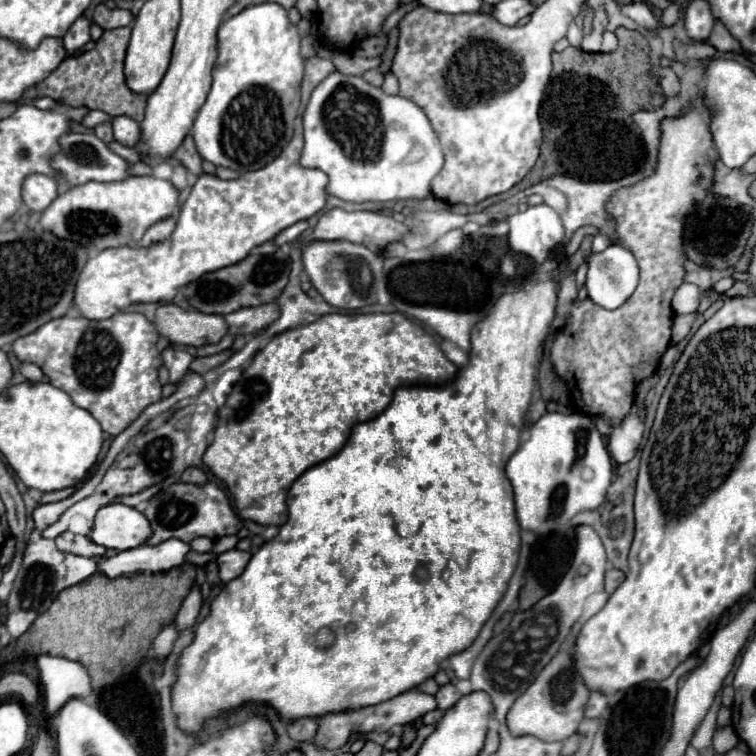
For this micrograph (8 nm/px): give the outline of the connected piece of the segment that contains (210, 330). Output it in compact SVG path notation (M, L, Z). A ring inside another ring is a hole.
M161 304L153 320L159 336L177 346L203 346L219 342L227 324L221 316L207 316L195 310L183 310L175 304Z

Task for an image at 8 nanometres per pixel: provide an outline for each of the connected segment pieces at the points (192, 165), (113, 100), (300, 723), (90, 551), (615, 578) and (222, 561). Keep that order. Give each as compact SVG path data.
M185 136L183 144L177 148L177 152L175 152L173 156L175 156L187 170L191 170L193 174L203 174L203 170L201 170L203 158L199 156L199 152L197 152L195 142L193 142L191 136Z
M115 28L115 30L105 30L103 36L95 42L95 48L81 54L81 56L67 56L47 80L41 80L37 88L37 98L49 96L53 100L61 100L71 106L89 106L91 110L103 110L111 116L129 116L137 122L143 120L145 116L145 106L147 106L147 96L145 94L135 94L125 86L125 74L123 74L123 64L125 64L125 50L129 44L129 34L131 28Z
M303 718L294 722L288 722L286 729L293 740L297 742L310 741L316 734L316 724L317 721L315 719Z
M63 532L61 536L55 538L55 544L61 552L67 552L67 554L77 554L77 556L85 556L85 558L97 558L97 556L103 556L105 554L105 546L99 546L95 544L91 538L87 536L77 536L77 534L71 534L71 532Z
M615 568L609 570L605 574L605 590L607 590L607 594L613 594L623 580L625 580L625 574L621 570L615 570Z
M229 550L221 556L217 556L221 580L227 584L229 580L235 580L237 576L241 576L241 572L249 564L249 560L251 560L251 552L241 552L241 550Z

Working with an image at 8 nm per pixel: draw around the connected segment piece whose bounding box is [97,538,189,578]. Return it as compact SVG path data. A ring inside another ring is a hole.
M167 540L157 546L137 546L125 552L119 552L113 558L97 558L97 566L109 578L129 574L129 572L153 572L161 574L185 562L185 554L189 552L189 544L181 540Z

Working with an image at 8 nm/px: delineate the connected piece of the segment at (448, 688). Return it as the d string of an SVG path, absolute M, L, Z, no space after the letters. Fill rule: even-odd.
M445 684L445 686L439 688L435 698L437 698L437 708L439 710L449 710L461 698L461 694L453 684Z

